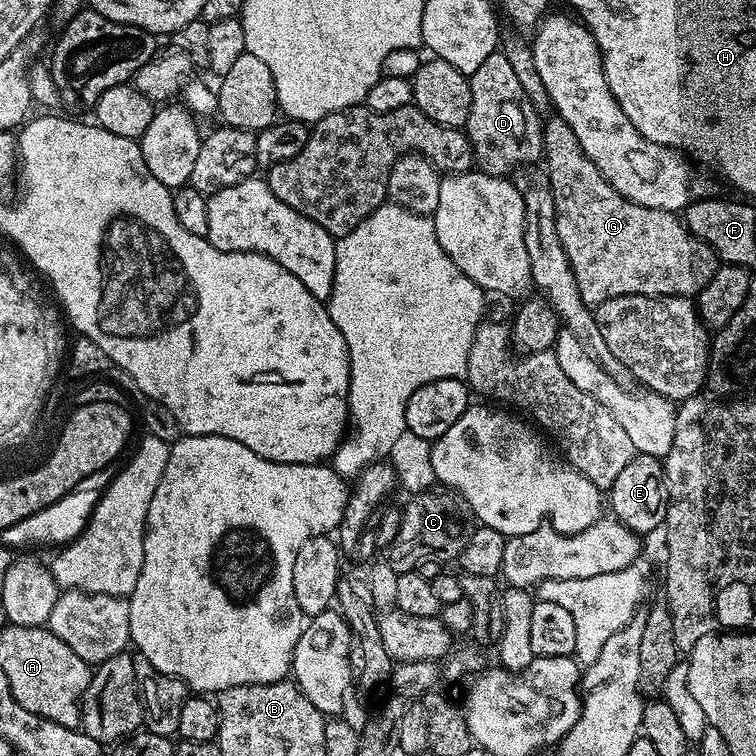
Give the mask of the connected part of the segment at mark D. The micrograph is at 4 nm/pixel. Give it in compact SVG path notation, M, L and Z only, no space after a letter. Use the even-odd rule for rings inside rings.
M497 50L474 70L470 77L470 118L466 125L468 141L472 143L474 164L479 171L491 176L507 177L517 170L535 165L544 155L544 124L542 118L531 106L531 102L525 99L522 85L510 66L509 59L503 51Z

